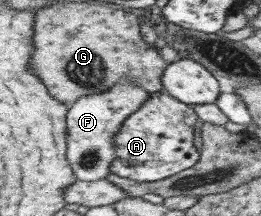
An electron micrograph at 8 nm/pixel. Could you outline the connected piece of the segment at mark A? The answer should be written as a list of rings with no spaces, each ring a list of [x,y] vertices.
[[[156,92],[132,113],[122,124],[115,139],[115,158],[110,171],[120,178],[134,182],[160,181],[185,169],[199,160],[199,151],[194,146],[194,129],[198,120],[193,107],[172,96]]]

